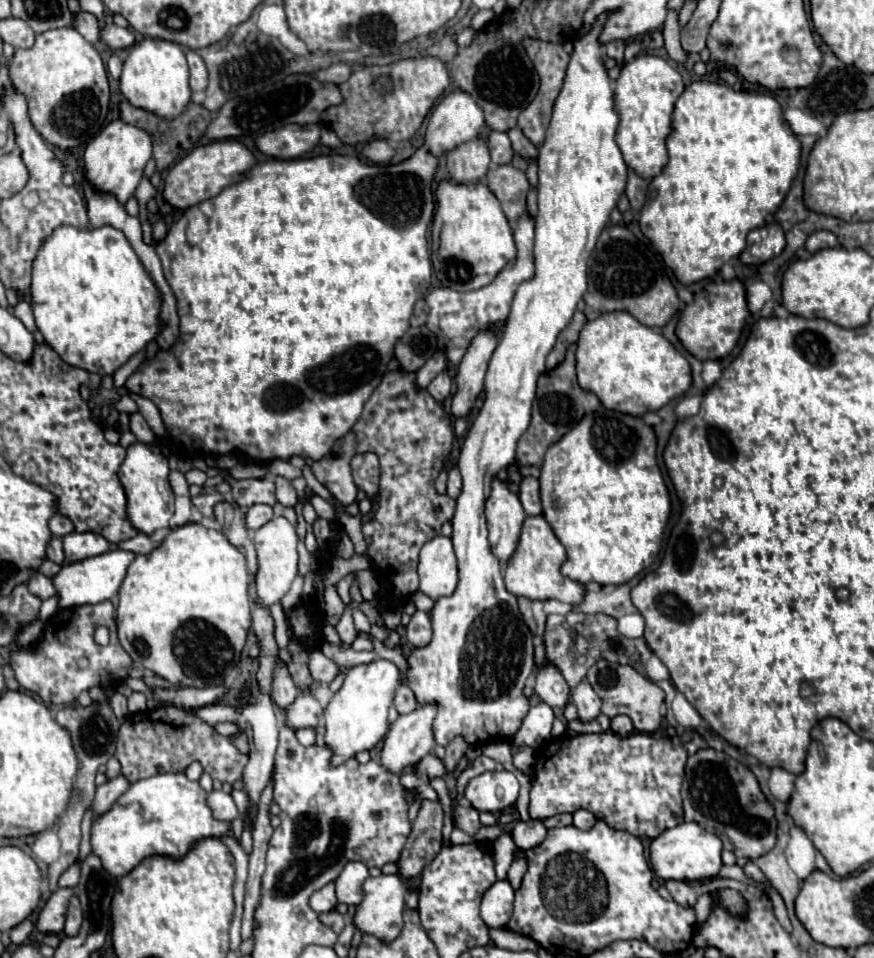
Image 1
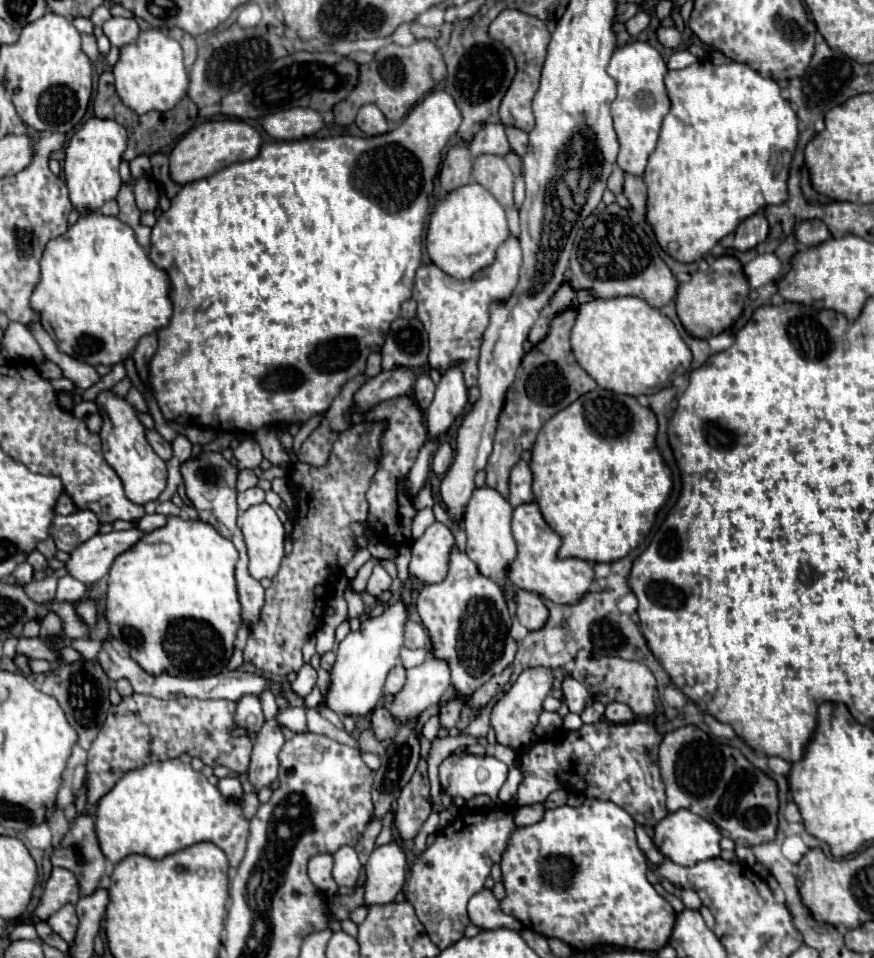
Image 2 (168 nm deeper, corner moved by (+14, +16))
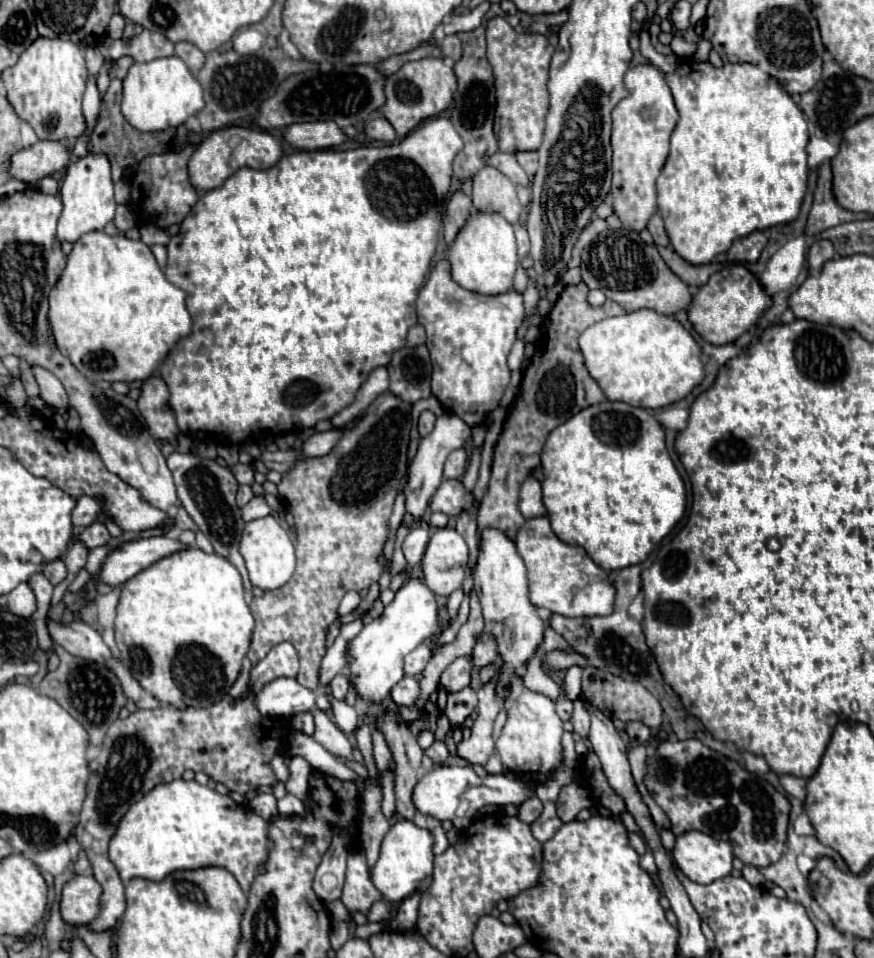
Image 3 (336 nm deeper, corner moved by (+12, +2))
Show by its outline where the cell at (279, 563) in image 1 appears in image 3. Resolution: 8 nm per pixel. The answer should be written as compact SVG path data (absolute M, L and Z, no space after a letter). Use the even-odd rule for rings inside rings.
M271 514L245 524L245 532L241 538L241 554L245 558L251 584L261 590L275 590L275 588L283 586L295 570L293 542L287 536L287 532L281 528L279 520Z

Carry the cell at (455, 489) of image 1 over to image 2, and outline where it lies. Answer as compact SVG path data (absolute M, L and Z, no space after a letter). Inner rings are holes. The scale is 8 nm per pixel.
M443 442L439 446L439 450L435 452L435 458L433 458L431 468L433 468L435 474L445 474L449 470L451 462L453 462L453 448L451 448L449 442Z

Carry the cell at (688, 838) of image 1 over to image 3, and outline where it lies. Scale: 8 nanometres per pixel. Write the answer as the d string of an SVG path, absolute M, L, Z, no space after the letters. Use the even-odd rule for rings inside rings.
M697 830L677 836L671 856L679 870L699 884L711 884L713 880L727 876L733 868L731 844Z

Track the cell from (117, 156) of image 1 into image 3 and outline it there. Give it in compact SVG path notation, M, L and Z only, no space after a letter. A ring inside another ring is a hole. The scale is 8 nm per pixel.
M87 154L69 164L65 180L61 184L63 212L57 224L57 236L61 242L77 242L85 232L103 230L107 222L113 220L117 202L113 198L111 182L111 162L105 154Z

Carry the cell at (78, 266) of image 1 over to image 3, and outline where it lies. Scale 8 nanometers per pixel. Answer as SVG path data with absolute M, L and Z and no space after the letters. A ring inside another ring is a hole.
M103 230L87 232L73 244L65 270L49 294L49 324L57 348L91 382L143 380L157 370L179 338L191 334L185 292L165 278L149 246L125 236L109 236Z

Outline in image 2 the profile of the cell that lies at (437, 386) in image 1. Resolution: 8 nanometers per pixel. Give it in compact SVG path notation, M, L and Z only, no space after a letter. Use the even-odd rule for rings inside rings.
M423 372L417 376L415 380L415 402L421 410L427 410L431 400L433 400L433 394L435 394L435 384L431 382L431 378Z

